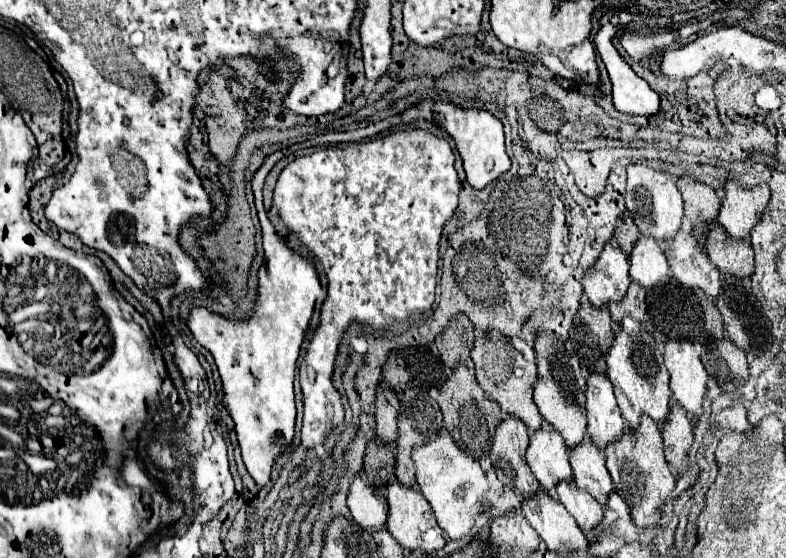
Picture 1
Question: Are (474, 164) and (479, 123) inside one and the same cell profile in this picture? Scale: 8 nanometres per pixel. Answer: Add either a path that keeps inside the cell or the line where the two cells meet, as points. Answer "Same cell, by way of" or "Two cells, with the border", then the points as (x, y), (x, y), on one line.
Same cell, by way of (482, 144)

